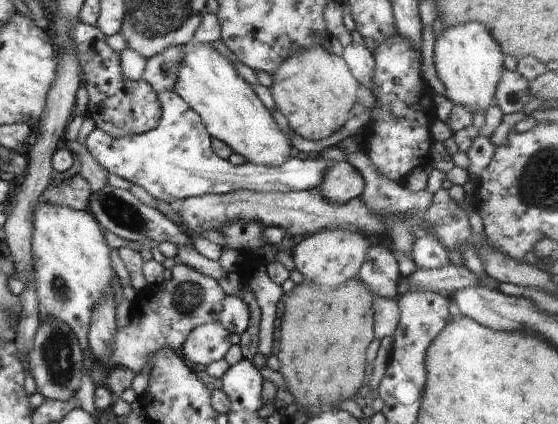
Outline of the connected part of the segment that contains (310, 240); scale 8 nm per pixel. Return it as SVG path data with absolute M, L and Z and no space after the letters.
M323 229L301 238L293 249L292 256L296 269L304 275L304 279L308 278L315 284L324 287L337 288L358 276L358 272L366 260L368 246L369 240L356 230Z

